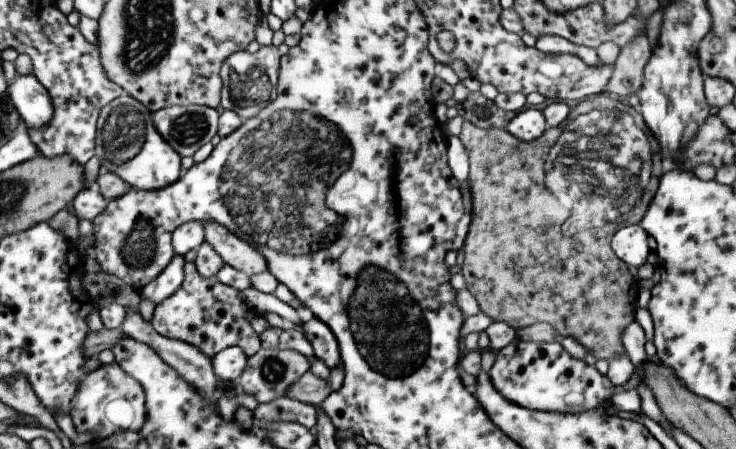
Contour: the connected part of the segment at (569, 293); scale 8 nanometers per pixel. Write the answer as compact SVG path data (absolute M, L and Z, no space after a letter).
M599 93L571 104L568 116L569 119L566 123L553 128L546 127L539 138L531 141L519 140L511 136L505 129L488 130L477 128L467 121L462 122L457 137L468 156L467 185L470 193L471 211L467 234L462 246L464 259L460 273L465 282L465 289L473 294L480 311L492 321L507 322L515 331L537 322L547 323L563 340L579 342L587 352L593 354L595 360L611 362L615 356L621 356L621 354L625 356L621 334L634 321L635 301L639 287L637 285L638 279L631 276L626 265L612 257L610 240L617 229L638 223L643 218L666 167L662 162L663 158L657 140L647 128L641 114L628 104L611 99L606 93Z

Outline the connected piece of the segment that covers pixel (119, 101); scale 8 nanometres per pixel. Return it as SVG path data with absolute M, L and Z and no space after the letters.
M122 90L117 98L113 98L107 106L101 107L99 114L97 114L95 130L94 155L99 158L101 171L115 174L131 189L159 190L163 186L173 184L182 174L181 166L179 166L180 156L159 136L159 132L155 130L152 124L152 114L125 91Z

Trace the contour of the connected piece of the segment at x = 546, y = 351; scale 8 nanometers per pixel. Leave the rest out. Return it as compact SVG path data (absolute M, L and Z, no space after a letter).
M515 337L507 346L495 352L495 360L488 370L490 383L503 398L523 408L543 412L569 412L577 414L581 410L600 408L600 404L613 395L613 384L605 375L599 373L593 365L573 358L568 346L558 342L539 344L525 342Z

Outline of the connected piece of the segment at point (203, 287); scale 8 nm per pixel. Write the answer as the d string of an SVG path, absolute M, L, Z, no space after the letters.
M185 263L183 274L181 286L154 306L149 321L151 328L165 338L194 346L207 359L230 346L238 346L246 357L253 356L261 348L261 343L250 321L245 318L249 310L239 291L221 284L215 275L201 278L193 263Z

